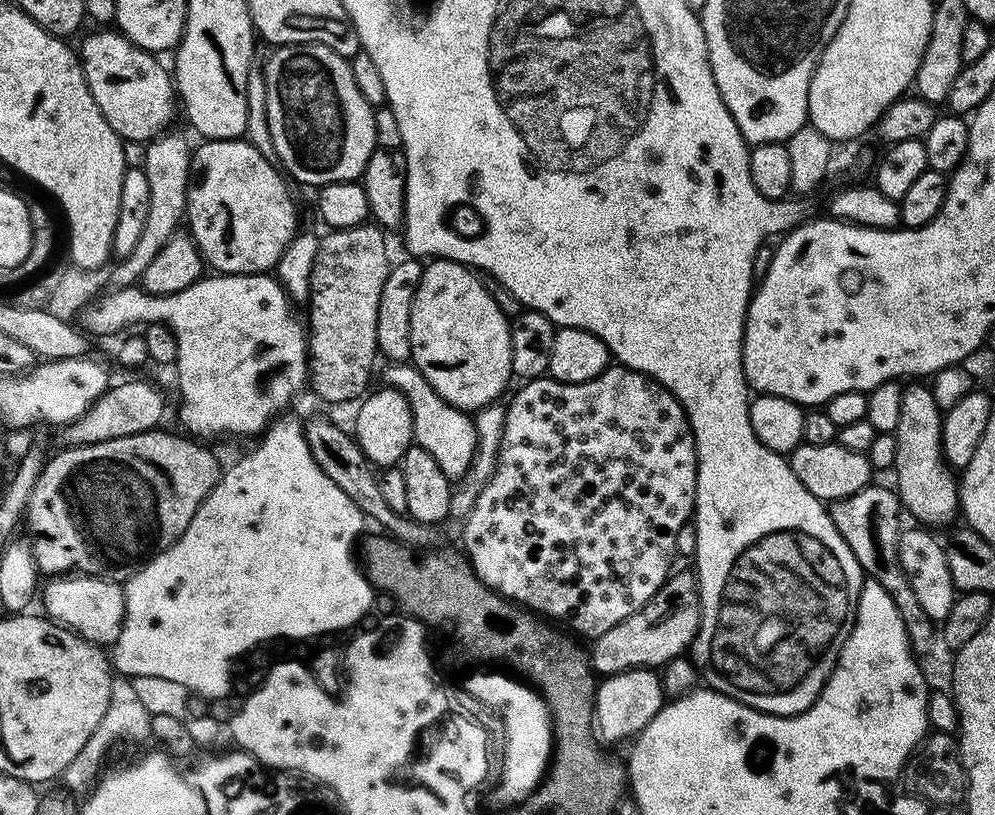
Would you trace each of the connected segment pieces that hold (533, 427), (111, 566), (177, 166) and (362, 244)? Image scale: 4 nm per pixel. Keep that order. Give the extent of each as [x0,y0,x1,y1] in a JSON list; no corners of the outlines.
[[462,366,696,638],[23,430,222,582],[111,131,193,288],[306,222,390,404]]

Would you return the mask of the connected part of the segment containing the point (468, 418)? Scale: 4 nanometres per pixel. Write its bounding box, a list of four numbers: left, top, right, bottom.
[383,362,478,481]

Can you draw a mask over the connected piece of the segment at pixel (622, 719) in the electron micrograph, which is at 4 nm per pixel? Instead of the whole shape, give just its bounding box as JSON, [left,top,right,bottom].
[594,668,666,745]

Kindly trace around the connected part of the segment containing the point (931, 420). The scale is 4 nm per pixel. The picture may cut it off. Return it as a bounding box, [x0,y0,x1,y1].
[895,382,960,526]

